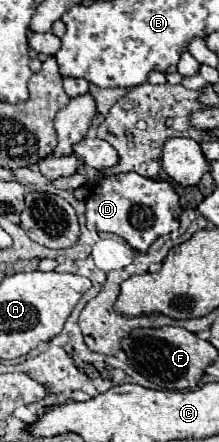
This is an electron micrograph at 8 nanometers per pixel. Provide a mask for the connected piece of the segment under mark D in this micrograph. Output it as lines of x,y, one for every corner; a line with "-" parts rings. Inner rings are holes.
119,173
103,177
85,199
87,225
123,237
133,249
147,251
149,245
165,233
179,229
179,195
167,181
155,181
137,173

